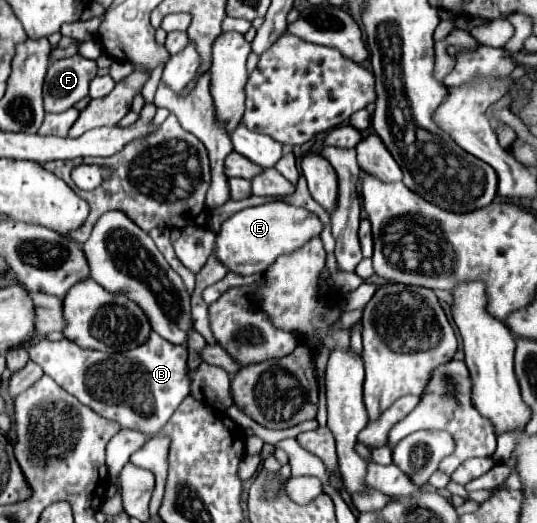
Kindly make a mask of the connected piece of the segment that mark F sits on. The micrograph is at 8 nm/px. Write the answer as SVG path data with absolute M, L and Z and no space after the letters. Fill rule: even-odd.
M79 54L51 62L43 86L45 110L63 112L71 108L75 102L89 94L89 82L95 76L97 76L95 60L87 60Z

